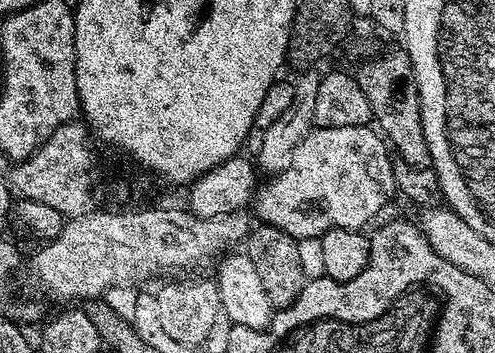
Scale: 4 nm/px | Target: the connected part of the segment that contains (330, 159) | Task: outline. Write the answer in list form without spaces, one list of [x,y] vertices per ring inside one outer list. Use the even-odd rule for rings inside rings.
[[[374,126],[365,127],[315,127],[297,149],[293,149],[291,163],[274,176],[255,195],[254,214],[260,215],[262,222],[289,233],[296,239],[317,239],[331,227],[337,229],[366,228],[370,219],[375,219],[383,211],[390,195],[396,194],[393,157],[382,134]]]

